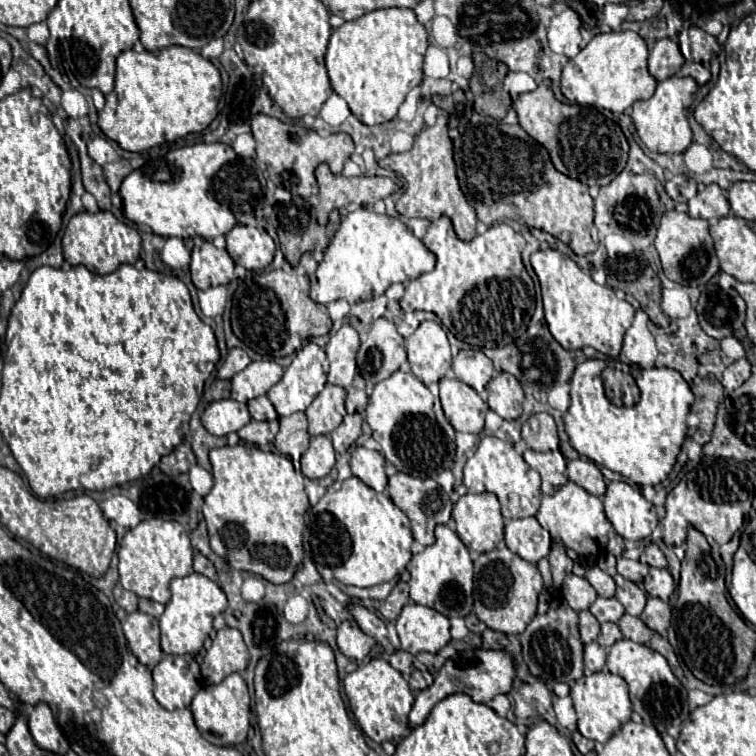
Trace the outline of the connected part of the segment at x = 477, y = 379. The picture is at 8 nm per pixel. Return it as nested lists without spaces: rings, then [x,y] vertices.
[[[472,348],[459,351],[453,359],[453,373],[459,381],[473,387],[479,395],[485,397],[485,385],[493,377],[493,361],[485,357],[483,351]]]

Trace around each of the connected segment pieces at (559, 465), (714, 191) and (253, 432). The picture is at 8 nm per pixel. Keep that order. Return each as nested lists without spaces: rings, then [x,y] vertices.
[[[527,449],[527,451],[523,453],[523,459],[525,459],[535,471],[539,471],[539,475],[541,475],[541,479],[543,479],[541,491],[543,491],[545,495],[555,493],[559,487],[563,487],[563,485],[567,483],[565,459],[563,459],[561,453],[553,453],[553,451],[539,453],[539,451]]]
[[[707,185],[693,199],[689,199],[689,215],[701,219],[721,219],[731,213],[729,201],[719,185]]]
[[[249,421],[249,425],[237,431],[237,435],[247,443],[265,445],[275,439],[277,431],[279,431],[279,421]]]

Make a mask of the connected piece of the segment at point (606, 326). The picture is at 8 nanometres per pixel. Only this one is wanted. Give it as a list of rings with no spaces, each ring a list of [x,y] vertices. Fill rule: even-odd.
[[[542,232],[538,239],[540,249],[551,248],[531,255],[531,265],[541,283],[545,319],[551,335],[569,351],[589,345],[609,357],[617,357],[621,353],[623,335],[633,323],[635,309],[625,299],[619,299],[614,289],[607,287],[607,255],[604,247],[599,247],[589,255],[574,258],[574,253],[571,250],[565,253],[564,243],[552,235]],[[547,240],[557,241],[547,244]]]

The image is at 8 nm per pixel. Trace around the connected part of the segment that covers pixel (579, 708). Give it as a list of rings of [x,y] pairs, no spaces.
[[[603,669],[601,673],[593,673],[589,677],[577,679],[571,689],[571,697],[579,717],[579,731],[587,739],[605,743],[623,723],[631,719],[631,701],[629,701],[627,683],[623,677],[613,675],[607,669]]]

